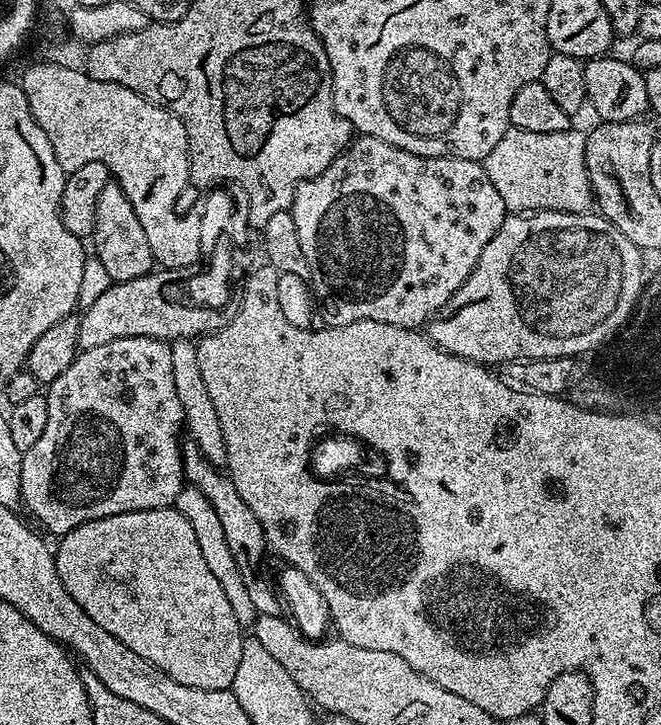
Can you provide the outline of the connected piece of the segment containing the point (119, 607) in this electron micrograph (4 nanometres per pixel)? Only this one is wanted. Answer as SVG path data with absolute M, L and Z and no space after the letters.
M175 507L138 510L126 514L114 514L110 518L87 520L84 524L67 532L65 536L59 537L58 544L60 544L60 549L57 547L54 555L56 572L60 576L62 586L66 586L70 598L74 598L74 602L78 602L78 606L82 606L82 610L86 610L86 614L90 614L90 618L94 618L94 622L98 622L98 626L106 630L106 634L114 634L114 638L118 638L122 646L130 646L134 654L146 658L146 662L158 666L158 670L167 672L170 678L174 678L174 682L182 682L182 686L190 686L198 690L231 689L234 674L238 674L238 658L242 658L242 642L246 636L245 633L240 633L243 632L242 626L238 618L234 618L234 609L230 607L222 585L215 580L214 573L209 570L206 561L202 558L202 550L198 547L198 538L194 535L190 522L186 522L186 518L182 518L182 514L176 511Z

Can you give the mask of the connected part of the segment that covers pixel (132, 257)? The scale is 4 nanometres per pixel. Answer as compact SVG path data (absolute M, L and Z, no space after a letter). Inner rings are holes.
M115 182L102 186L102 194L98 194L98 206L94 209L94 230L90 237L94 255L106 266L106 274L110 274L113 282L142 278L153 271L154 261L150 242L146 242L146 233L142 231L142 222L138 222L138 214L134 214L134 206L130 206L130 198Z

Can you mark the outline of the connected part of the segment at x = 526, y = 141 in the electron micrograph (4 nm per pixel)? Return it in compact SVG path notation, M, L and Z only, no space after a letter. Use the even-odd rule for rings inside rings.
M510 130L504 140L498 142L494 150L482 161L494 190L502 194L505 209L512 214L531 214L541 210L546 212L583 212L593 203L592 183L588 181L586 166L585 133L569 130L558 134L530 134Z

